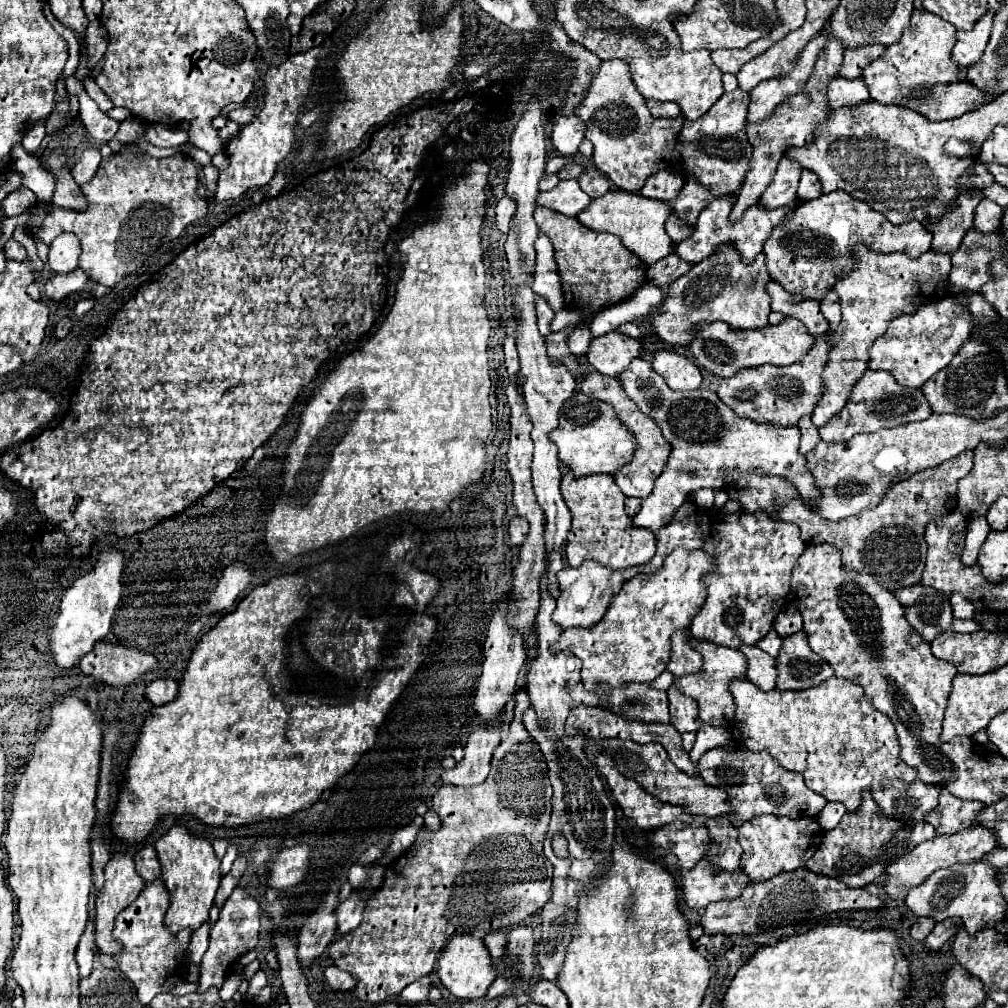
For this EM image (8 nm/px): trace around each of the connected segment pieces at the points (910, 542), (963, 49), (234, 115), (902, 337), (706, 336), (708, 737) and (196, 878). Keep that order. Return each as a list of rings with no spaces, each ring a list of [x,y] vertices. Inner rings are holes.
[[[966,450],[954,460],[946,460],[936,468],[928,468],[924,472],[916,472],[916,476],[894,484],[888,496],[872,508],[864,510],[856,516],[830,522],[818,516],[816,512],[808,510],[800,500],[790,502],[778,514],[784,522],[794,522],[800,526],[804,544],[832,544],[842,554],[842,564],[850,572],[868,572],[874,580],[888,588],[900,590],[906,586],[920,584],[920,576],[926,564],[926,540],[924,528],[928,522],[940,518],[938,514],[948,514],[956,510],[956,482],[964,478],[974,462],[974,452]]]
[[[988,12],[974,24],[970,32],[958,32],[958,40],[952,48],[952,58],[958,66],[966,68],[982,58],[992,32],[992,18],[992,12]]]
[[[240,106],[240,108],[232,110],[232,112],[228,114],[228,118],[230,118],[230,120],[234,120],[236,124],[244,126],[244,124],[250,124],[250,122],[254,120],[254,110],[252,110],[252,108],[248,108],[248,106]]]
[[[946,296],[940,302],[918,308],[914,314],[902,314],[892,320],[884,336],[880,336],[870,348],[870,368],[890,372],[898,384],[906,388],[920,388],[936,372],[952,362],[952,356],[960,352],[962,342],[972,334],[972,314],[960,304],[958,296]]]
[[[786,318],[778,326],[766,326],[762,330],[752,330],[752,332],[732,330],[724,322],[702,324],[696,330],[694,340],[690,342],[690,350],[692,350],[694,360],[702,368],[710,370],[712,374],[720,378],[730,378],[744,368],[754,368],[762,364],[774,364],[774,366],[796,364],[810,352],[812,344],[814,344],[814,338],[808,332],[808,328],[796,318]]]
[[[702,724],[698,730],[698,736],[696,736],[696,742],[689,752],[690,760],[697,764],[700,756],[706,750],[710,750],[714,746],[726,746],[736,738],[738,738],[738,730],[734,730],[734,728],[716,728],[710,724]]]
[[[174,824],[154,846],[162,864],[162,880],[170,892],[170,908],[164,922],[172,928],[172,932],[178,932],[184,926],[198,928],[208,918],[222,878],[220,860],[216,858],[212,844],[206,838],[194,836],[186,824]]]

